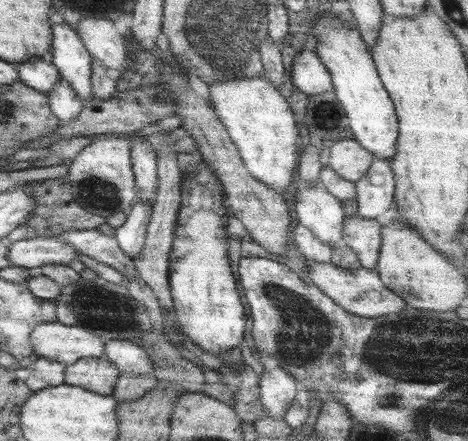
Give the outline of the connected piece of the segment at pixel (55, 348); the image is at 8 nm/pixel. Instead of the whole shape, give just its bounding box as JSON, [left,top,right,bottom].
[29,322,105,366]

